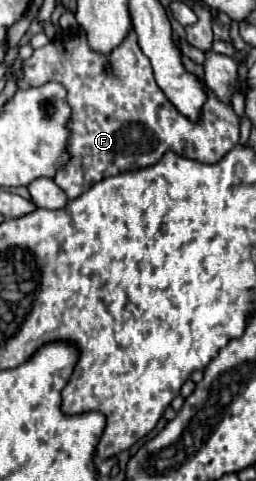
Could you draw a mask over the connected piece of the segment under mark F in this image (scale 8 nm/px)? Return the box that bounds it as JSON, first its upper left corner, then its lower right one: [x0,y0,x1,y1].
[20,30,240,200]

